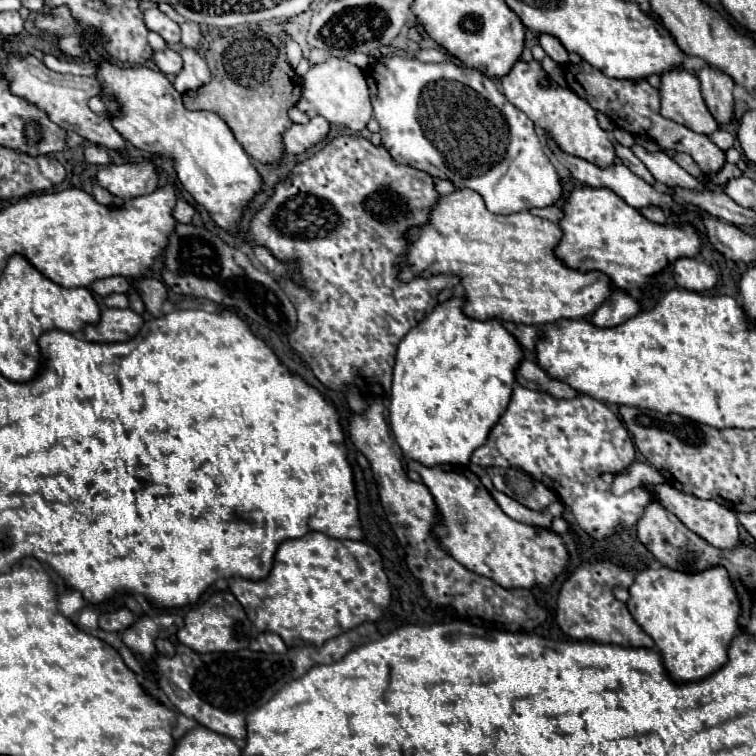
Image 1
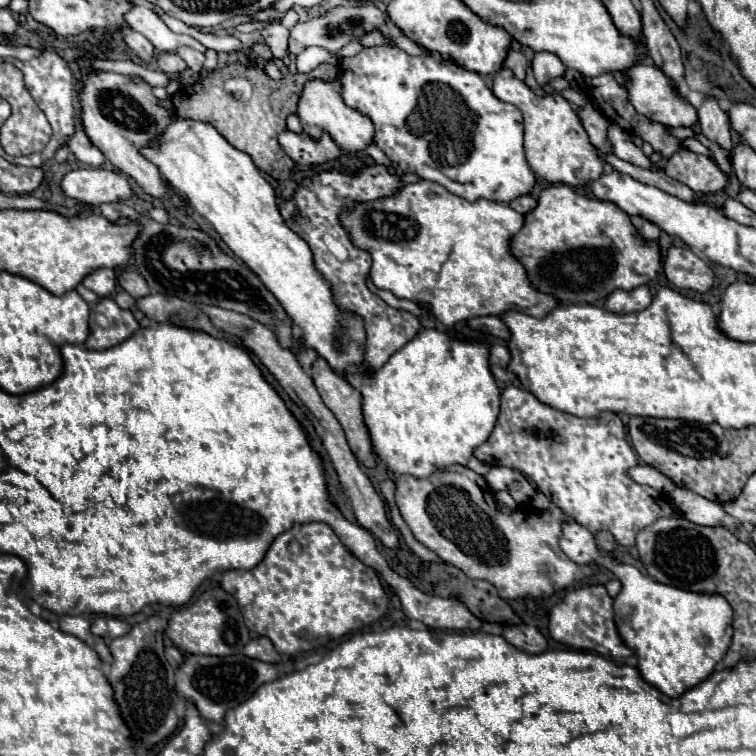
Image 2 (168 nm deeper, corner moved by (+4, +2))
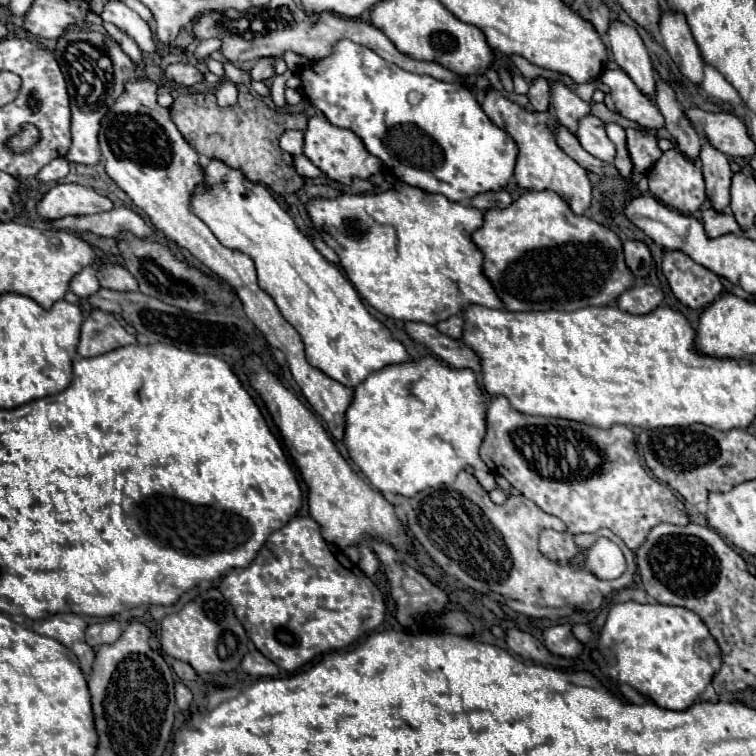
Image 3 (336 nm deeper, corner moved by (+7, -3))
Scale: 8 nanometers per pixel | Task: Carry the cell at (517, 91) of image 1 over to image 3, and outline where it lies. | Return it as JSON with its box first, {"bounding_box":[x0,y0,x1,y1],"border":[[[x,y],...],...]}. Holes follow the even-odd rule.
{"bounding_box":[482,91,592,215],"border":[[[488,91],[486,99],[482,103],[484,113],[488,119],[504,129],[516,143],[518,147],[518,159],[514,167],[514,179],[520,189],[532,189],[532,191],[554,191],[558,193],[576,215],[582,215],[590,207],[592,199],[592,185],[586,177],[586,169],[582,169],[576,161],[572,161],[566,153],[560,153],[560,147],[556,145],[552,131],[548,129],[550,125],[550,115],[548,113],[534,113],[528,111],[510,99],[506,99],[500,91]]]}

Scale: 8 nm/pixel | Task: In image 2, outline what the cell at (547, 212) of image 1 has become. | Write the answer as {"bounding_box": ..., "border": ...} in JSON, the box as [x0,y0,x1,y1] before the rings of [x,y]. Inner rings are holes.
{"bounding_box":[509,196,537,214],"border":[[[521,196],[521,198],[515,198],[511,204],[509,204],[515,212],[521,212],[521,214],[529,214],[537,208],[537,200],[533,196]]]}

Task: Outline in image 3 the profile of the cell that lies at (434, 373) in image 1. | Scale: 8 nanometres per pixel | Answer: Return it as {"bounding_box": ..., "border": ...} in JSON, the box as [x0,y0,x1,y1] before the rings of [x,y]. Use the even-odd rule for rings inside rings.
{"bounding_box":[344,355,486,497],"border":[[[428,355],[418,361],[384,367],[356,387],[354,401],[346,411],[344,445],[352,463],[360,467],[374,489],[414,497],[428,487],[452,483],[462,469],[478,463],[478,449],[486,433],[484,413],[486,403],[476,375],[470,369],[452,371],[448,365]]]}

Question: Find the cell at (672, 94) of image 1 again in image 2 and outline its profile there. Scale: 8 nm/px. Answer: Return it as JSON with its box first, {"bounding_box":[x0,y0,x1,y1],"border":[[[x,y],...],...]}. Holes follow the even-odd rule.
{"bounding_box":[627,64,697,128],"border":[[[637,64],[631,70],[627,70],[627,76],[629,76],[629,86],[627,86],[629,100],[639,114],[671,128],[697,124],[697,110],[693,108],[693,104],[683,94],[679,94],[679,90],[671,84],[671,78],[667,78],[657,66]]]}

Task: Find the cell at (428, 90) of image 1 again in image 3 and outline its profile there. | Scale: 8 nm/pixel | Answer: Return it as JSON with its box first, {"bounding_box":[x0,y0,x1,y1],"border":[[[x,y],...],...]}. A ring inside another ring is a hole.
{"bounding_box":[298,39,516,203],"border":[[[350,39],[336,41],[328,57],[302,67],[298,75],[298,89],[306,95],[314,109],[318,109],[332,125],[350,129],[362,139],[364,147],[372,155],[376,155],[400,181],[412,187],[446,195],[456,203],[468,203],[468,197],[488,189],[502,189],[512,179],[516,143],[508,137],[508,133],[504,133],[504,129],[496,129],[496,125],[488,121],[472,91],[460,83],[444,83],[428,75],[408,73],[384,61],[372,49],[352,43]]]}

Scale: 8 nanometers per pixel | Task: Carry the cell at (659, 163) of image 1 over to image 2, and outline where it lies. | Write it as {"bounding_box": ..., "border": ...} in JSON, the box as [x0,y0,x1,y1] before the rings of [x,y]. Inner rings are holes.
{"bounding_box":[609,124,655,170],"border":[[[611,124],[609,126],[609,136],[611,136],[611,144],[613,144],[613,154],[621,160],[627,160],[635,166],[641,166],[641,168],[649,168],[649,170],[655,170],[655,164],[643,154],[643,150],[639,146],[635,146],[627,136],[625,132],[617,126],[617,124]]]}

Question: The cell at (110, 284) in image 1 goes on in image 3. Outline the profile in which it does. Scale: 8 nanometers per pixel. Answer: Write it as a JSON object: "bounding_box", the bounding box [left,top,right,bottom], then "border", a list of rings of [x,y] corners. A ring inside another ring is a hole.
{"bounding_box":[70,267,100,299],"border":[[[84,267],[78,275],[72,277],[70,281],[70,291],[82,299],[90,297],[92,293],[96,293],[100,289],[98,277],[96,277],[96,269],[94,267]]]}

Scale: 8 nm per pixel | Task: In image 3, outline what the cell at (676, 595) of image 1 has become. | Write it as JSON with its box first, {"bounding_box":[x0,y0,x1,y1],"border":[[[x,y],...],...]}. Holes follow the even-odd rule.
{"bounding_box":[592,601,722,711],"border":[[[634,601],[610,607],[592,659],[602,675],[630,685],[658,707],[670,711],[686,711],[692,707],[722,665],[720,647],[696,613],[660,603],[640,605]],[[596,653],[604,661],[596,661]]]}

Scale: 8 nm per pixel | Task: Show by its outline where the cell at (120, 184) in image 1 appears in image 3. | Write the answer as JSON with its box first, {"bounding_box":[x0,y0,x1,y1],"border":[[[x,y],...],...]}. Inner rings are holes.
{"bounding_box":[36,183,114,221],"border":[[[74,183],[52,187],[36,205],[36,213],[46,221],[56,221],[66,215],[92,215],[110,211],[114,205],[108,197]]]}

